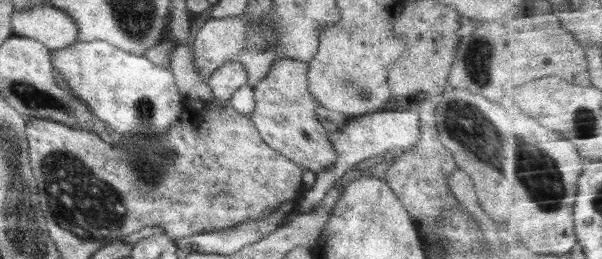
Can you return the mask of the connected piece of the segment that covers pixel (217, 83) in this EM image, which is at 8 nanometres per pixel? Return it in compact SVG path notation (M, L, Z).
M230 60L214 70L207 83L216 100L227 104L233 92L244 86L247 79L244 66L237 60Z

